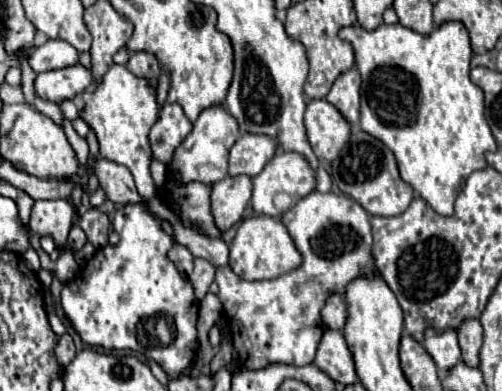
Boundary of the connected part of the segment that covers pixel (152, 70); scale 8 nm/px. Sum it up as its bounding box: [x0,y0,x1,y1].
[126,51,160,81]

